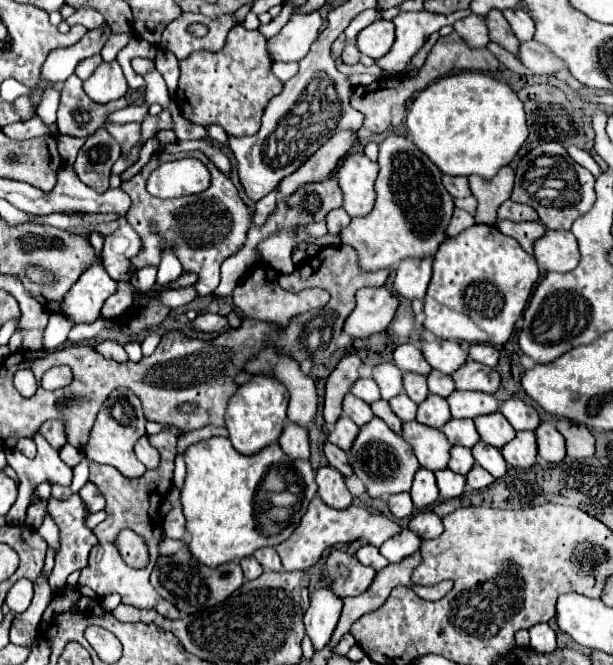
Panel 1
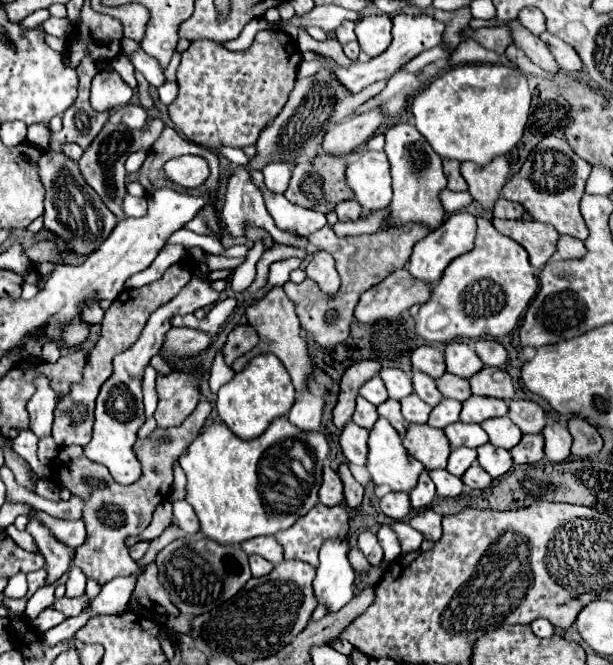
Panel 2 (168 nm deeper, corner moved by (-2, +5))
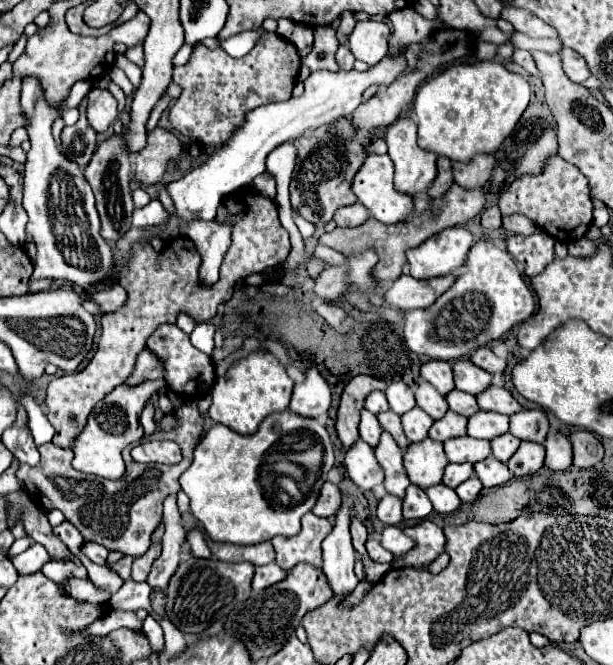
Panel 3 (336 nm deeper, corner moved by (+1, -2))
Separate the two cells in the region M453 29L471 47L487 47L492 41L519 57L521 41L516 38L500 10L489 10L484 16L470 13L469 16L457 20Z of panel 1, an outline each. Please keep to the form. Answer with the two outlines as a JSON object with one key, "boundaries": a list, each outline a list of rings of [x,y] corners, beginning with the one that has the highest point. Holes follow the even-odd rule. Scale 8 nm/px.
{"boundaries":[[[[492,9],[485,16],[489,28],[489,40],[519,57],[521,41],[514,35],[514,31],[512,31],[512,27],[508,24],[506,18],[504,18],[502,11]]],[[[470,13],[469,16],[457,20],[453,29],[459,37],[465,39],[471,47],[487,47],[489,40],[489,28],[486,16]]]]}

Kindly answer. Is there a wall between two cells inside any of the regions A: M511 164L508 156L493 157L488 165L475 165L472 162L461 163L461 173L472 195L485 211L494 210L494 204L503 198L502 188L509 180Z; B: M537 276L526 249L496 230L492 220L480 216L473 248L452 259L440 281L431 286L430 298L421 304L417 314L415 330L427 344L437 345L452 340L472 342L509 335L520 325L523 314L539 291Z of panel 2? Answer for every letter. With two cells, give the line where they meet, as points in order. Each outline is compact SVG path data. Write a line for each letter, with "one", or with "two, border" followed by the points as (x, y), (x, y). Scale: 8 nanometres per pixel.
A: one
B: one

